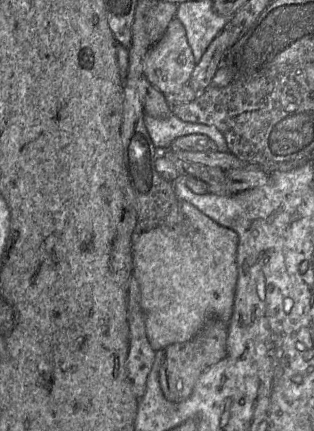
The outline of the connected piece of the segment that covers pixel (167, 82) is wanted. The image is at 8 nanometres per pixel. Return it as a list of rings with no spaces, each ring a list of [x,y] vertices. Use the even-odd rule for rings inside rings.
[[[174,18],[163,37],[147,52],[144,77],[167,96],[180,92],[189,83],[195,66],[185,27]]]

